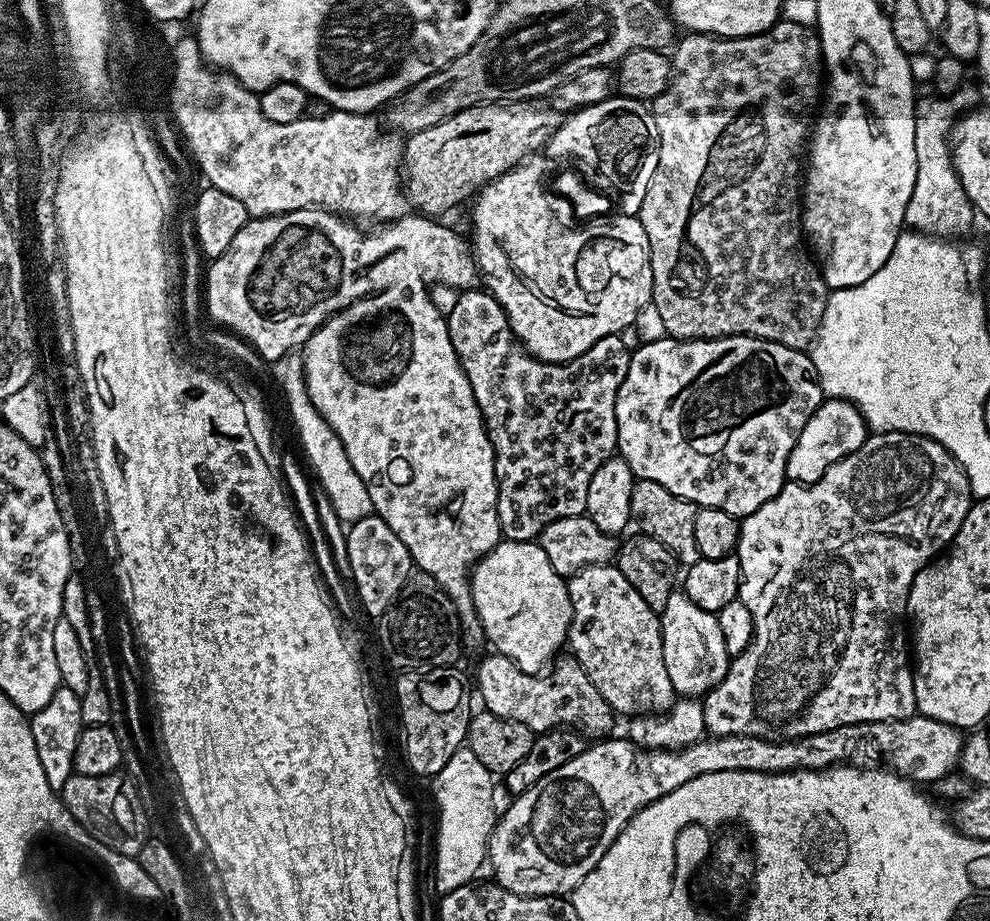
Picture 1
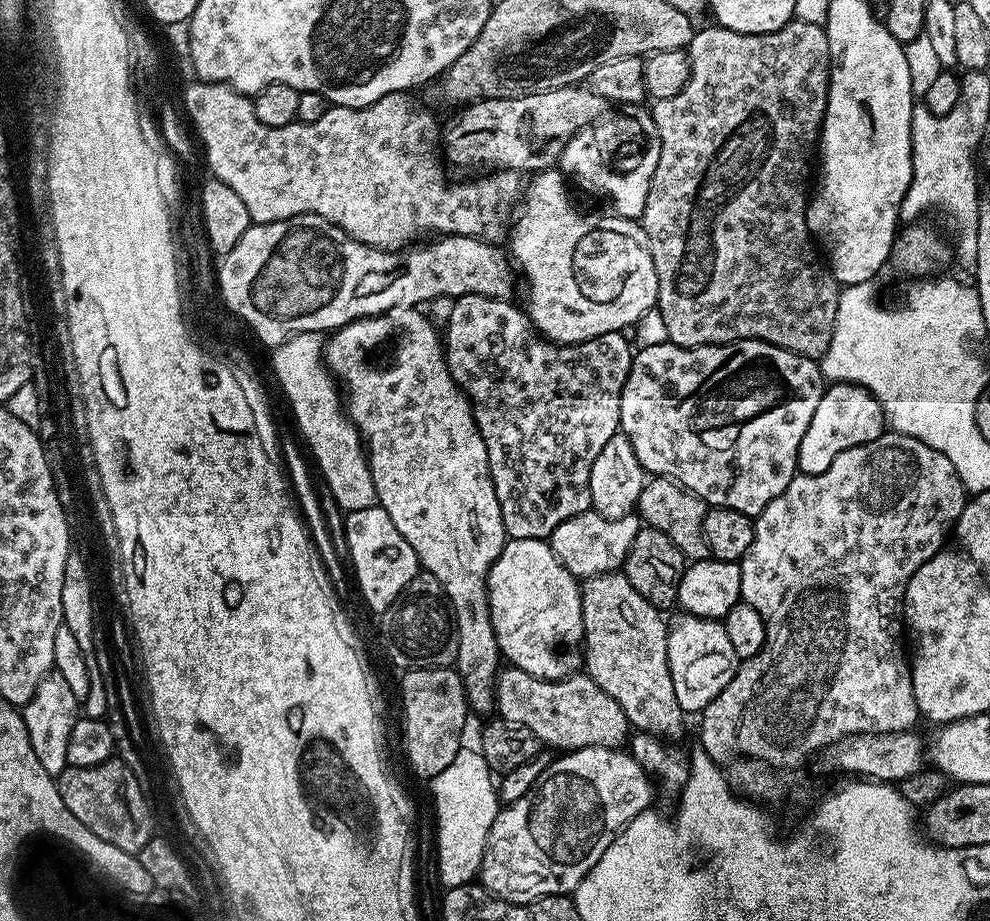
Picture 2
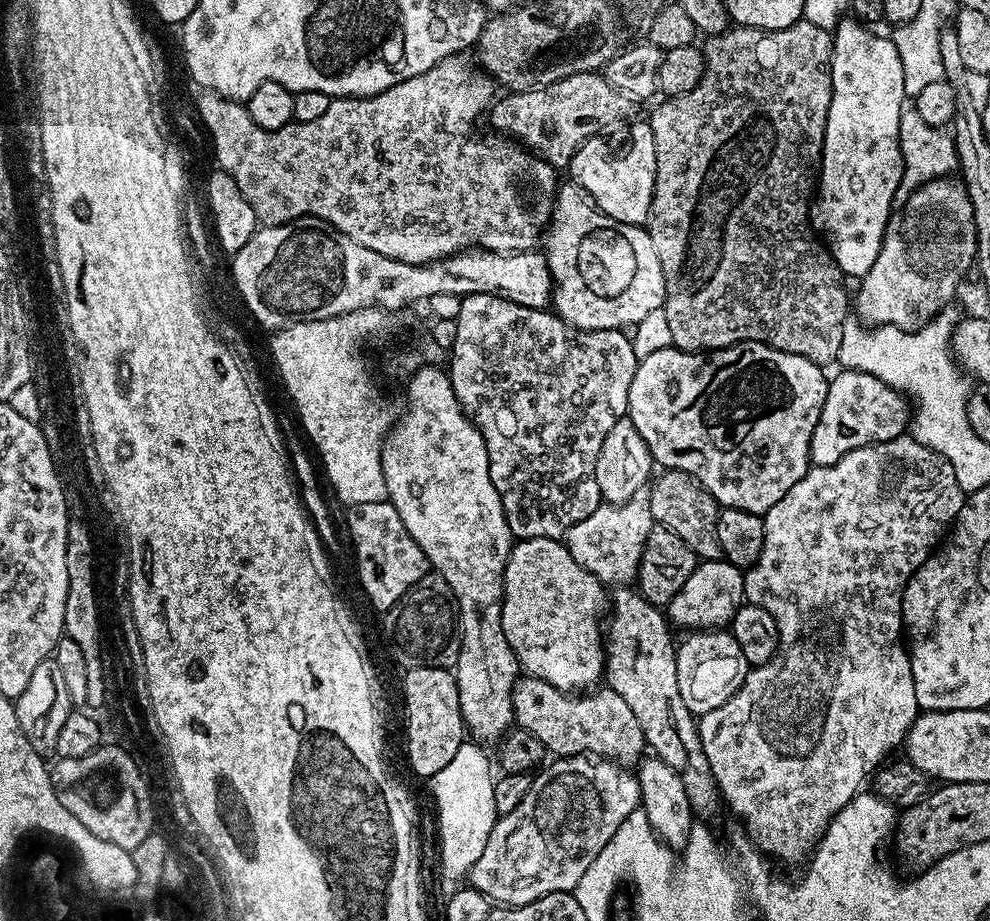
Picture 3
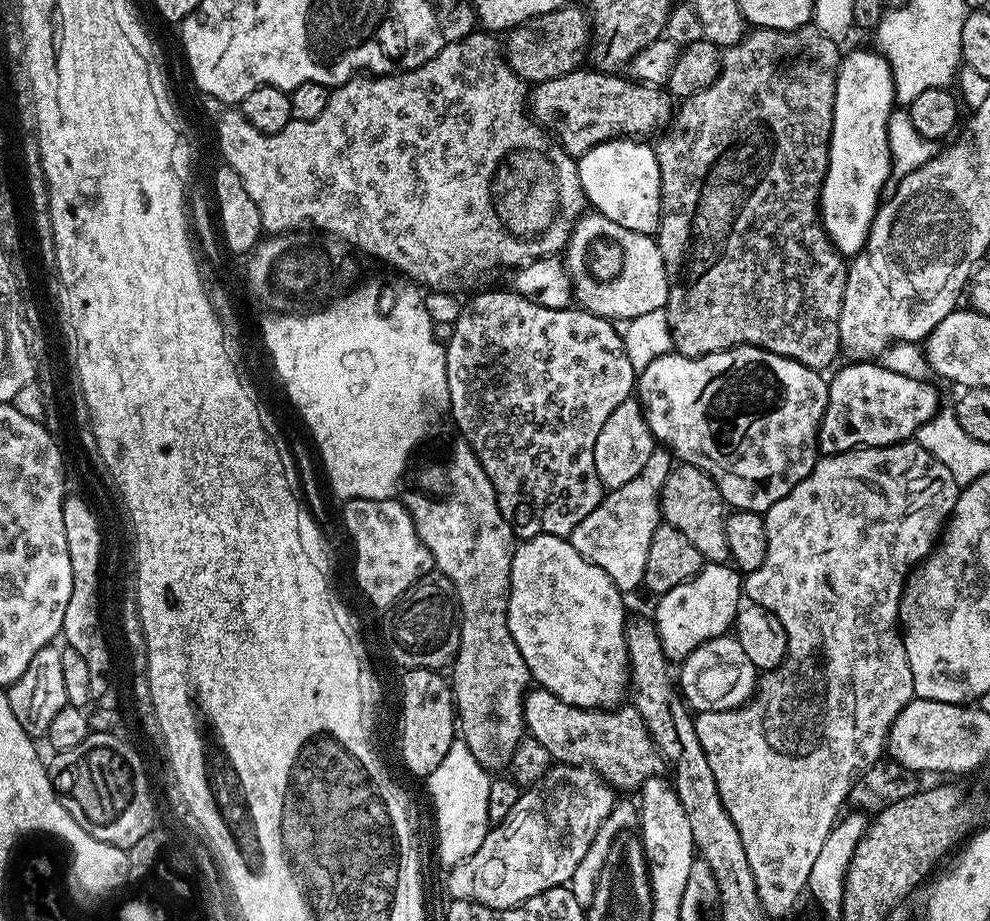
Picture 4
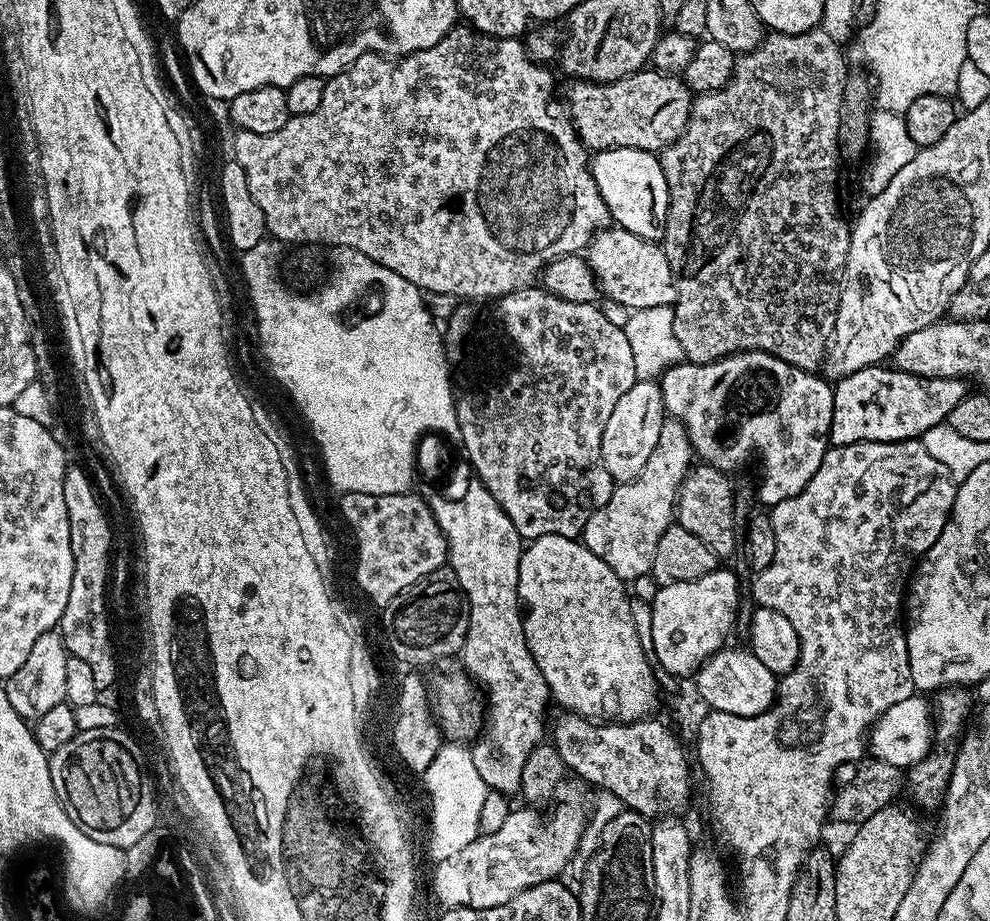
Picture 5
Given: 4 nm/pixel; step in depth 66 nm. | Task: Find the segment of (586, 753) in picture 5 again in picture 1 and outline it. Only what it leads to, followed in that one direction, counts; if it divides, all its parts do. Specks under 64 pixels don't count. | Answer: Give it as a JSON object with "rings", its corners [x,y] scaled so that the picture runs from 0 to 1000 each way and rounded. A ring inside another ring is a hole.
{"rings":[[[496,711],[481,725],[481,747],[492,772],[512,782],[527,784],[539,797],[548,797],[567,788],[577,788],[594,801],[610,801],[617,796],[614,794],[618,790],[619,771],[612,758],[600,749],[600,740],[596,740],[592,727],[588,727],[581,714],[563,716],[553,733],[542,736],[528,730],[515,714]]]}

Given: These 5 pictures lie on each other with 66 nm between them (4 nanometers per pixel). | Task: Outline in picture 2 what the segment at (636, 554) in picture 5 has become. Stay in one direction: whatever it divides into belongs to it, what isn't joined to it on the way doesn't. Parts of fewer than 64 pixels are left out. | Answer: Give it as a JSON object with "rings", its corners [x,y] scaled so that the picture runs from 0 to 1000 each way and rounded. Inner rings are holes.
{"rings":[[[597,554],[584,558],[580,562],[572,562],[568,571],[559,575],[556,590],[560,602],[583,628],[606,625],[610,621],[629,618],[630,607],[648,571],[645,559],[629,560],[623,565],[614,565]]]}

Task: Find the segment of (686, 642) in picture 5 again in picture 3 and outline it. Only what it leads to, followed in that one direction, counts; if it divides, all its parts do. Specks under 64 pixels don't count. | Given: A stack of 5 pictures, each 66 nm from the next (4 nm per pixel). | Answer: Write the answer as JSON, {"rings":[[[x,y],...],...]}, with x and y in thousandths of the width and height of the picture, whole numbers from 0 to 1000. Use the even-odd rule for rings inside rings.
{"rings":[[[730,606],[712,608],[704,611],[701,623],[693,628],[689,641],[673,657],[673,669],[684,683],[727,684],[738,679],[741,667],[753,651],[752,621]]]}

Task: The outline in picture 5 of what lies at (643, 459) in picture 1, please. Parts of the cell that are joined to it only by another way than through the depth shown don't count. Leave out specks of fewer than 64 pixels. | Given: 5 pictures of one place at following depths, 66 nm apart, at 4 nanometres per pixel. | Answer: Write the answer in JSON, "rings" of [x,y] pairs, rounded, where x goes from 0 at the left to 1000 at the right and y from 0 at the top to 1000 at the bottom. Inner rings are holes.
{"rings":[[[743,382],[716,395],[685,394],[674,400],[665,416],[672,448],[689,461],[699,481],[700,492],[710,503],[719,504],[726,512],[742,515],[755,502],[759,491],[768,491],[768,543],[773,549],[779,549],[805,539],[814,523],[822,519],[838,485],[836,472],[842,454],[841,418],[829,408],[798,397],[773,382]]]}

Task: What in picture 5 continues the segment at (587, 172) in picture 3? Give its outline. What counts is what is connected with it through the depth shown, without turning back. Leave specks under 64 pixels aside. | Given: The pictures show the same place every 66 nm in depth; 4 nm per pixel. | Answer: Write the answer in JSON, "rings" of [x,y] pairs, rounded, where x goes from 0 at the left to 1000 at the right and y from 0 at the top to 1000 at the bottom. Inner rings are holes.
{"rings":[[[614,161],[597,170],[598,192],[612,219],[614,231],[625,246],[651,261],[670,262],[675,236],[675,199],[666,173],[643,161]]]}

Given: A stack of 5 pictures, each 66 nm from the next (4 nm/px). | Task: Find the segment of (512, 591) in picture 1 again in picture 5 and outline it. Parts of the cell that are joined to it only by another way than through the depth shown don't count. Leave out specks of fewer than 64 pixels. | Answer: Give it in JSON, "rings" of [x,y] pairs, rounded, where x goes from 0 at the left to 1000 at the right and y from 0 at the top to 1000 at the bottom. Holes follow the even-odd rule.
{"rings":[[[544,582],[542,586],[536,587],[536,590],[530,594],[529,600],[525,603],[525,613],[523,615],[523,645],[525,646],[526,657],[528,657],[528,659],[531,661],[531,663],[528,666],[529,692],[531,693],[531,701],[539,714],[539,719],[543,719],[543,727],[547,727],[547,736],[552,736],[557,759],[561,761],[561,763],[563,760],[563,762],[567,764],[567,770],[569,770],[570,773],[580,773],[584,777],[592,777],[599,784],[617,784],[620,786],[635,786],[641,782],[648,782],[658,779],[660,774],[662,774],[659,772],[661,772],[663,769],[663,734],[661,731],[659,731],[660,722],[657,720],[657,712],[653,707],[652,696],[651,699],[648,696],[646,696],[646,686],[644,683],[642,683],[641,671],[638,670],[638,658],[640,658],[640,656],[636,650],[635,640],[632,637],[631,631],[626,630],[624,628],[624,623],[620,623],[620,619],[616,619],[616,615],[612,615],[612,610],[608,610],[608,606],[604,606],[604,602],[600,602],[585,585],[579,584],[577,582]]]}

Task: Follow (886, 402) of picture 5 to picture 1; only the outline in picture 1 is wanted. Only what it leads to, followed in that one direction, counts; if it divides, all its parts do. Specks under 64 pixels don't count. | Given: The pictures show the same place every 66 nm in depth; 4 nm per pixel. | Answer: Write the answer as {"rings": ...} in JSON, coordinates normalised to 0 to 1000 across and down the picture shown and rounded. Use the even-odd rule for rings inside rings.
{"rings":[[[833,433],[832,438],[822,445],[820,453],[810,463],[810,471],[806,471],[806,480],[802,489],[798,489],[798,497],[794,502],[796,521],[802,526],[821,526],[834,515],[842,502],[855,497],[867,484],[874,482],[878,476],[879,466],[873,457],[873,452],[865,444],[864,439],[855,434]]]}

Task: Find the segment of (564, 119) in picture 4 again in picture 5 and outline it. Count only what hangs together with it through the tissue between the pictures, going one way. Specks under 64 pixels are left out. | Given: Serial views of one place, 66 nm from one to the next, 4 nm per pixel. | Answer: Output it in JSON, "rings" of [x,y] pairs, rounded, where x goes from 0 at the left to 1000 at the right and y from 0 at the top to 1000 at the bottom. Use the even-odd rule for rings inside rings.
{"rings":[[[647,76],[615,91],[583,87],[575,92],[573,125],[586,150],[586,155],[599,166],[610,165],[614,161],[643,161],[666,167],[691,144],[699,123],[700,100],[687,83],[674,83],[671,78]]]}

